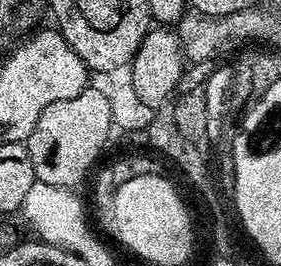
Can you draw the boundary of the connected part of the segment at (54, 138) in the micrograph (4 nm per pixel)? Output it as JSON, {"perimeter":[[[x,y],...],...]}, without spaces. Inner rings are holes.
{"perimeter":[[[87,85],[83,93],[67,97],[67,101],[55,101],[39,113],[35,129],[31,129],[27,146],[31,153],[31,169],[35,169],[38,183],[56,187],[76,188],[76,183],[85,179],[85,174],[93,167],[93,162],[101,155],[109,130],[114,130],[109,96],[94,85]]]}

